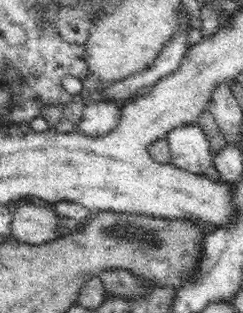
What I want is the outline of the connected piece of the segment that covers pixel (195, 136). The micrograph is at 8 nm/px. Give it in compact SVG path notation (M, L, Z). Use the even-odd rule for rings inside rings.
M192 122L177 126L165 137L169 144L172 164L198 175L203 175L211 166L210 143L198 123Z

